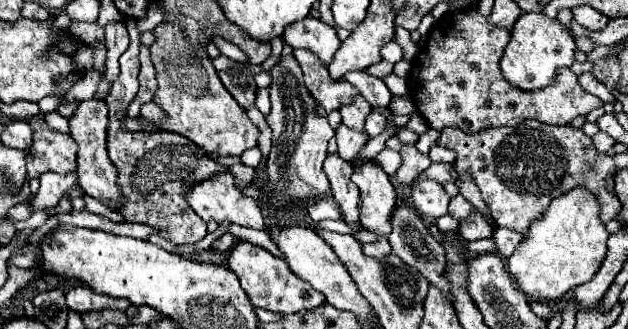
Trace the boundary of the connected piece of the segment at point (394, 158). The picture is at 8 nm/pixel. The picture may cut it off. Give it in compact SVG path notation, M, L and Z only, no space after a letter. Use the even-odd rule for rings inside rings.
M383 149L383 151L375 157L375 161L387 171L387 175L395 175L397 169L401 167L401 163L403 163L401 155L399 155L397 151L391 151L391 149Z

